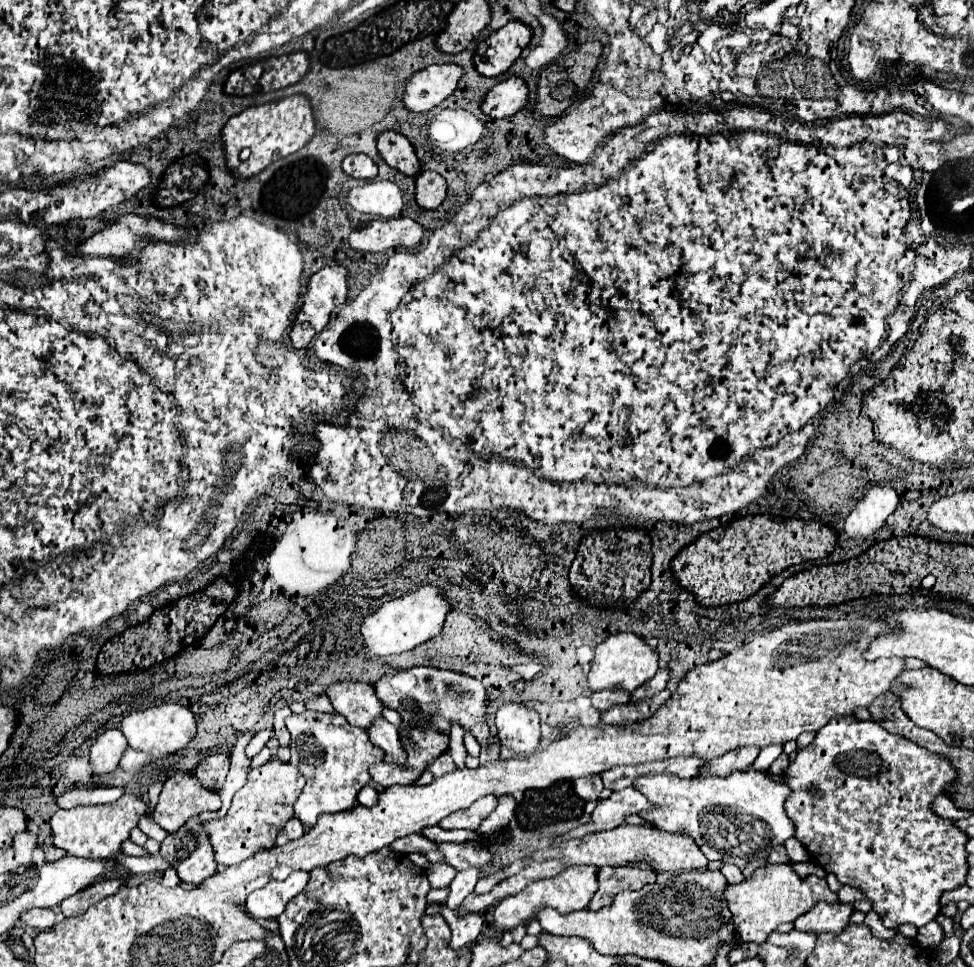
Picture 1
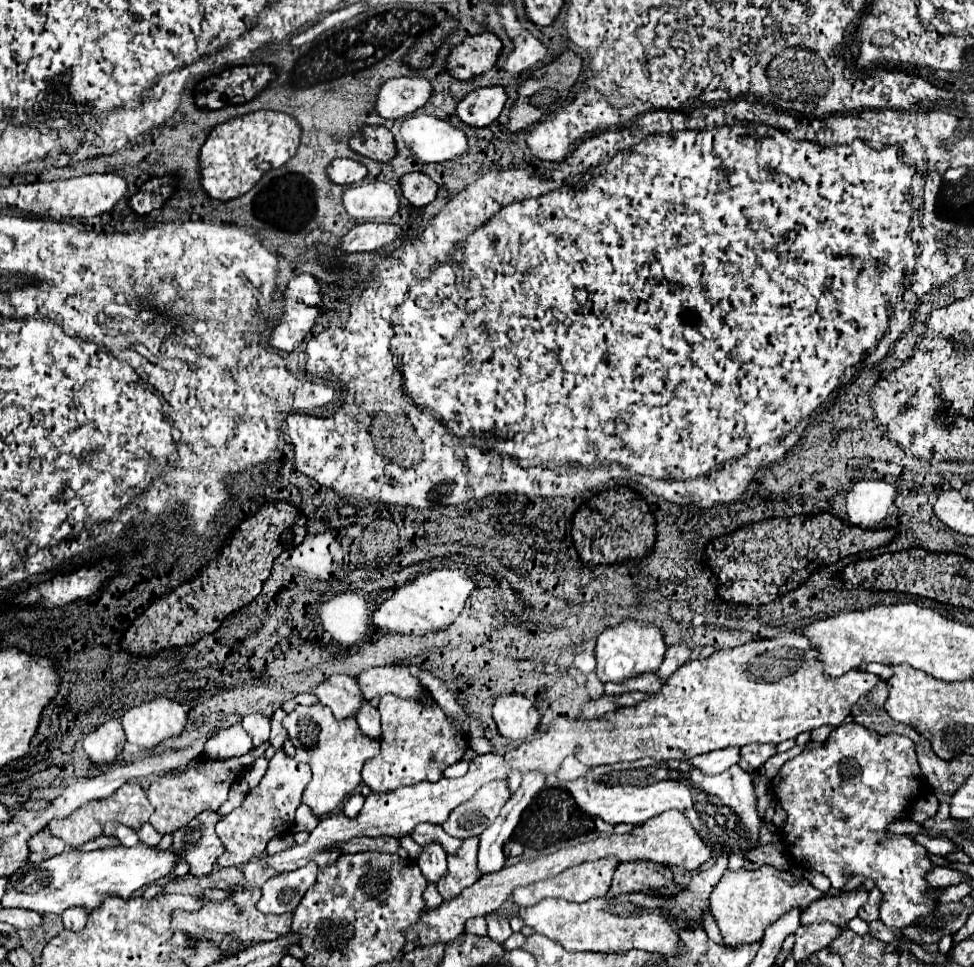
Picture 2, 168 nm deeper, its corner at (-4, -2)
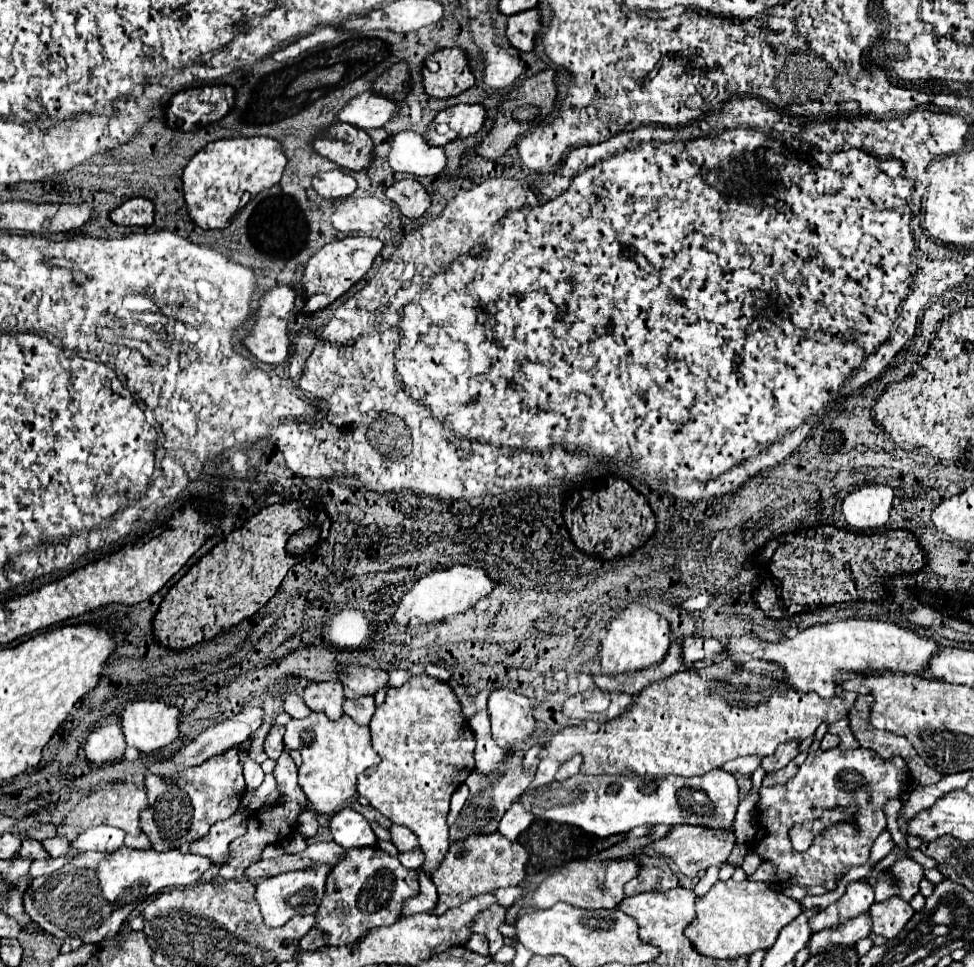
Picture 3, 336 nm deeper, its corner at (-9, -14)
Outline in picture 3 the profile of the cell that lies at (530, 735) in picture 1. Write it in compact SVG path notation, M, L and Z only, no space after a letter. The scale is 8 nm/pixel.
M494 690L488 698L488 714L492 722L492 736L498 746L510 748L516 742L522 742L534 734L536 720L532 706L526 696L520 696L512 690Z

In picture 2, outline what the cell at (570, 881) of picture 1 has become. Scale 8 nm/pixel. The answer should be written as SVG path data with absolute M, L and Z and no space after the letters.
M601 858L601 860L595 860L595 862L583 862L583 864L577 864L577 866L571 866L571 868L563 870L561 874L557 874L553 878L547 878L547 880L541 880L541 882L535 882L535 884L517 888L513 892L513 902L517 906L521 906L521 908L535 906L537 902L541 902L547 896L565 898L569 902L587 902L591 898L597 898L597 896L605 896L607 894L607 890L611 886L611 878L613 878L615 868L617 868L617 860L615 858Z

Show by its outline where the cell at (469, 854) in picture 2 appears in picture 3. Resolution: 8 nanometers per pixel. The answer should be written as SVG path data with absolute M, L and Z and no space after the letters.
M500 832L488 836L468 836L462 842L452 842L442 866L432 872L432 882L438 888L438 906L434 912L442 914L450 908L460 906L468 898L492 892L496 888L518 886L526 878L526 862L528 852L518 842L510 842Z

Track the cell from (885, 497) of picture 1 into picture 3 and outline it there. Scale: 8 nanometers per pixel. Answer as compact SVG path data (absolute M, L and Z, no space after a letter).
M862 486L842 500L842 514L850 530L860 534L878 532L890 518L894 492L890 486Z

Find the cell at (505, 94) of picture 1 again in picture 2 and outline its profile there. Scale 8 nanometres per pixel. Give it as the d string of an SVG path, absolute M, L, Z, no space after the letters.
M501 86L479 88L457 102L455 116L467 126L489 126L503 110L507 94Z

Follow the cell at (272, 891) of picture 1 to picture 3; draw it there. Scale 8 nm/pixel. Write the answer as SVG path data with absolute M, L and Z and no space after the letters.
M312 866L300 872L284 872L262 880L256 886L256 900L260 904L264 924L270 928L278 928L298 914L314 914L322 900L328 872L330 872L330 866Z

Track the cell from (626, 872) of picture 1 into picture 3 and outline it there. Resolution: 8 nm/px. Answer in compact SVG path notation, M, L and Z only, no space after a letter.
M650 858L640 866L636 878L624 886L626 896L636 896L642 892L666 892L678 886L678 876L662 858Z

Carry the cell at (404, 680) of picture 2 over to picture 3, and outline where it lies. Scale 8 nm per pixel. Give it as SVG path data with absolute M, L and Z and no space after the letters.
M346 666L342 672L346 674L342 686L346 698L350 700L374 696L380 688L388 688L388 672L384 670L374 670L368 666Z

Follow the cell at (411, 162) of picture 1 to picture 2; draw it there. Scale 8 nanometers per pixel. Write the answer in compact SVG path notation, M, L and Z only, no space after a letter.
M365 126L351 134L349 148L365 158L389 162L395 156L393 134L385 126Z

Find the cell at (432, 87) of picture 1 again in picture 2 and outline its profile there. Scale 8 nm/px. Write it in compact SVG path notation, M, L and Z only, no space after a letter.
M391 78L377 92L375 112L381 118L405 118L431 98L431 84L425 78Z

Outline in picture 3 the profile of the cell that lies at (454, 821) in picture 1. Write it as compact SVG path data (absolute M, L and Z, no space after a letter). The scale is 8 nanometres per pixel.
M510 752L510 760L500 768L500 774L490 774L490 776L470 774L466 778L466 784L470 788L470 796L468 796L462 812L458 814L456 822L450 826L450 840L452 842L458 842L458 840L468 838L472 834L492 834L498 830L498 824L500 824L502 816L506 814L506 810L514 804L514 800L518 796L524 794L524 790L530 786L532 778L534 778L536 770L534 768L524 770L522 758L524 758L524 752Z

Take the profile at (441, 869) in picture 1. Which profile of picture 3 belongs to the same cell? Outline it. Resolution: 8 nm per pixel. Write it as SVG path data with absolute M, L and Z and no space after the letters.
M422 674L406 682L402 688L388 688L384 704L378 706L372 716L370 732L372 746L382 762L358 776L358 794L364 796L372 808L388 816L394 824L402 824L418 836L420 850L424 852L422 870L432 874L438 870L446 850L450 848L446 824L450 796L474 770L474 734L468 726L468 720L462 716L458 698L450 686L442 680Z

